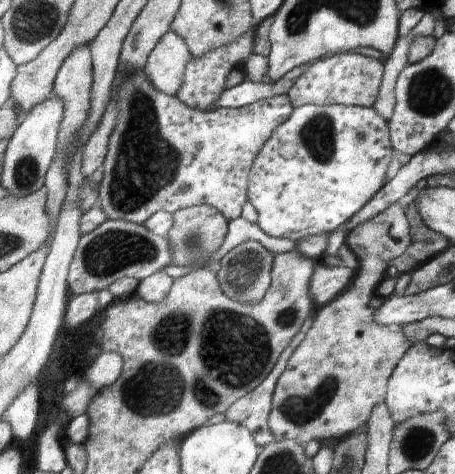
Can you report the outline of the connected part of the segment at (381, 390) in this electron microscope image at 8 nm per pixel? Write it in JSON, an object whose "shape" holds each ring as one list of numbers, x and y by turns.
{"shape":[[393,203,382,213,375,215,360,226,354,227,346,236,345,244,352,250,359,263,355,282,331,303,326,304,317,313,307,338,290,356,287,368,276,384,271,401,269,428,276,439,291,439,306,444,314,439,346,438,371,419,374,409,385,404,387,388,400,360,407,355,413,344,406,338,402,328,397,325,380,325,378,313,369,307,376,296,376,288,382,284,388,262,403,255,409,248,412,234,408,234,407,216,398,203]]}

